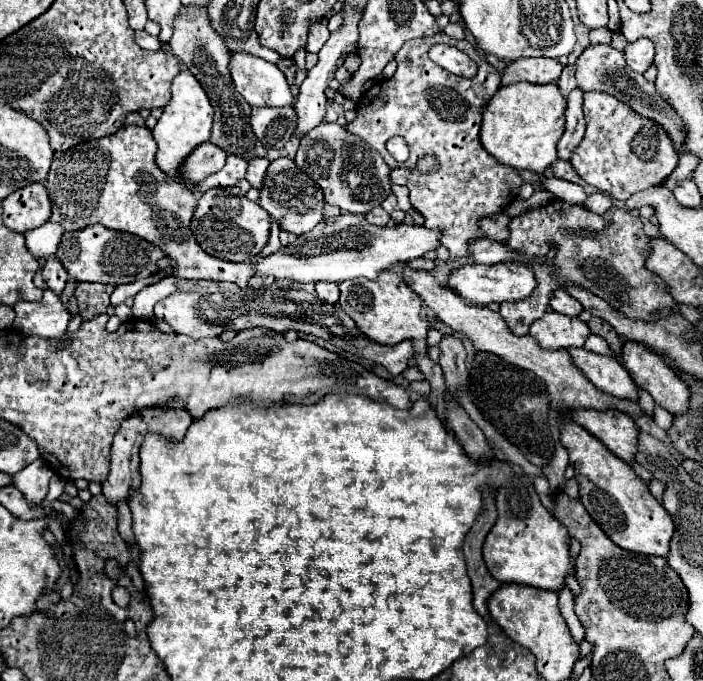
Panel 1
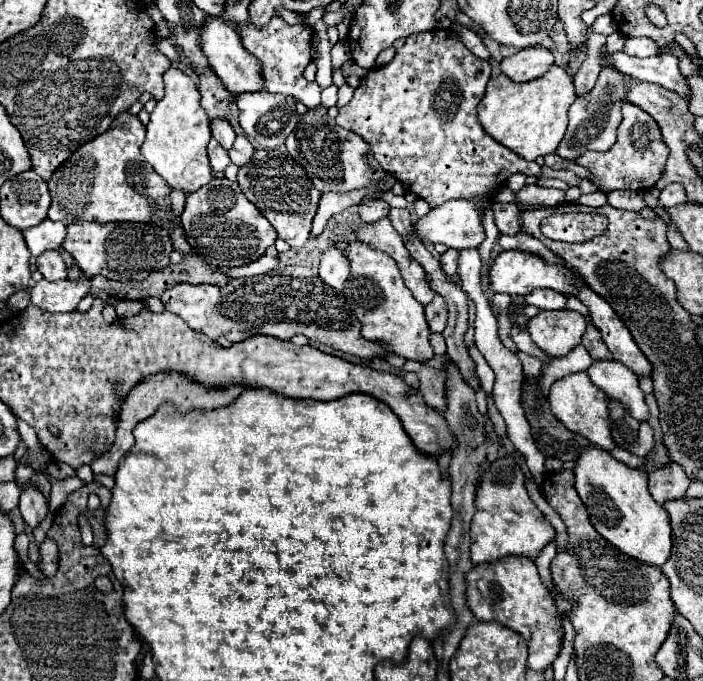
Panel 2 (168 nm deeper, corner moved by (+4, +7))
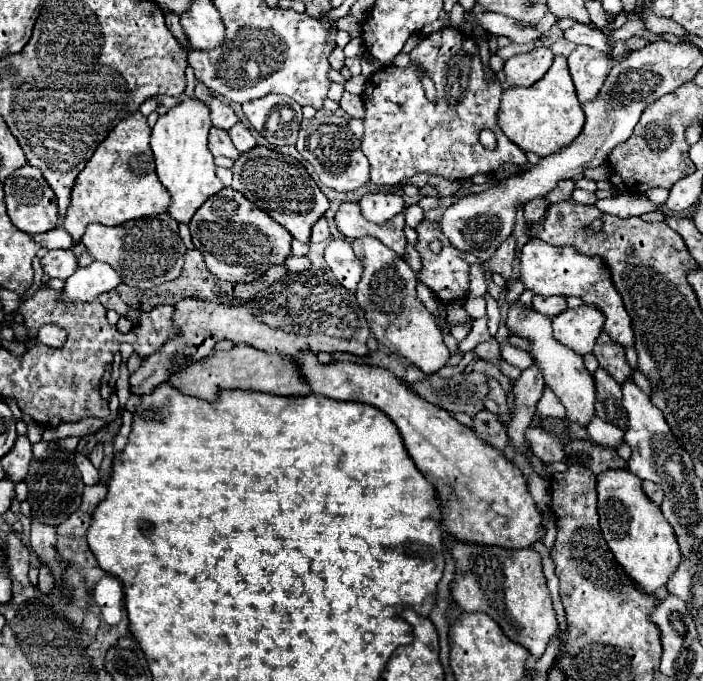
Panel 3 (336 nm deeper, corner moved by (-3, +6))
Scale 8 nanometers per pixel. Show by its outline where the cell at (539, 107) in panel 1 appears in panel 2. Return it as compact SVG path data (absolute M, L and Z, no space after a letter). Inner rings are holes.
M552 65L542 77L526 83L514 83L506 75L496 75L490 79L478 105L478 119L490 137L520 157L534 161L536 157L554 153L560 145L566 133L568 107L574 99L572 77L558 65Z

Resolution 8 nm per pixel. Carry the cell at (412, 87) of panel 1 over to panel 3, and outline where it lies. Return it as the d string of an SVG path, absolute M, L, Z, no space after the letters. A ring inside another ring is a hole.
M443 28L423 38L409 56L413 66L397 68L389 64L379 68L365 84L361 150L369 158L373 184L391 186L421 172L461 182L475 174L495 174L505 164L527 164L525 152L505 138L497 126L495 116L503 88L497 78L485 78L485 66L473 38L459 30ZM415 66L421 66L435 82L437 102L427 100ZM481 130L495 134L495 150L479 142Z

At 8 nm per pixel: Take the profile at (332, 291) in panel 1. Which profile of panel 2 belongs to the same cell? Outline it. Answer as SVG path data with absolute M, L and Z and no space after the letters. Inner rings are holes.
M328 247L320 255L320 279L330 287L342 291L348 277L350 277L350 263L346 255L336 247Z

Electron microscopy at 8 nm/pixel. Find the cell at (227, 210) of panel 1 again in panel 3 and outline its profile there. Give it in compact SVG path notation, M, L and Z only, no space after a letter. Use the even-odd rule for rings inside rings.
M223 188L209 198L191 218L189 228L211 274L227 282L251 282L267 268L281 264L291 252L289 232L233 188Z

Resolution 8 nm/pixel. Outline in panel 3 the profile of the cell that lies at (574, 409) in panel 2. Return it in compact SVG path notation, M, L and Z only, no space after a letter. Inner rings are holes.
M511 304L509 306L507 326L509 326L511 334L517 334L521 338L529 338L533 342L531 356L533 356L535 364L541 368L541 372L545 376L545 384L559 396L561 404L565 406L565 410L567 410L565 418L585 428L595 418L597 390L595 390L593 374L583 366L583 356L579 356L573 350L561 346L551 334L551 318L543 316L543 314L535 312L535 310L525 312L517 304Z

